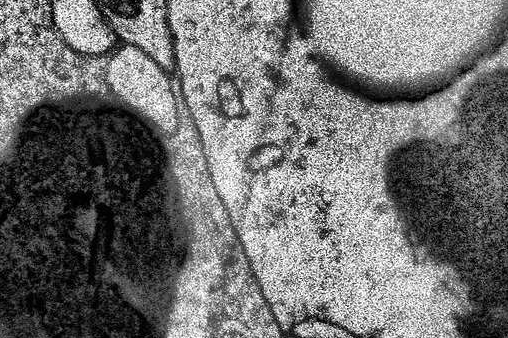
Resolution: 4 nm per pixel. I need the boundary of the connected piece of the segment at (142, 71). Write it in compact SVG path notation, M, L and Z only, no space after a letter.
M132 45L118 46L118 50L104 62L104 73L107 86L112 96L123 106L133 109L136 116L146 121L151 127L164 135L170 135L180 130L181 105L172 76L146 55Z

